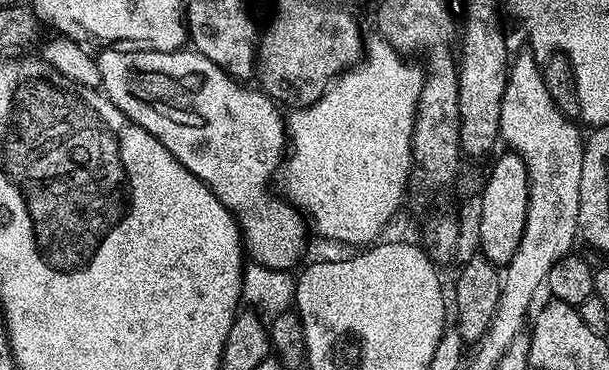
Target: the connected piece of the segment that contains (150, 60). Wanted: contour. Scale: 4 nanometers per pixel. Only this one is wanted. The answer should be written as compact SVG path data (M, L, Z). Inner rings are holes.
M105 48L100 51L101 55L96 55L98 72L101 73L100 89L128 116L135 124L139 124L147 132L151 132L151 136L155 136L155 140L159 140L165 148L177 160L179 164L183 164L183 168L187 168L198 178L203 180L215 192L215 196L229 211L233 213L233 217L237 219L238 226L241 227L241 237L243 239L243 250L246 255L256 265L267 267L269 270L290 271L301 258L307 246L307 232L309 228L302 214L302 211L293 206L292 203L282 202L283 204L273 204L270 194L265 191L273 176L278 173L287 152L288 133L287 124L284 115L280 114L280 107L273 101L264 90L254 88L252 90L249 84L242 84L238 79L233 78L219 64L215 64L211 60L207 60L207 56L197 53L192 48L162 48L160 50L131 50L128 48Z

